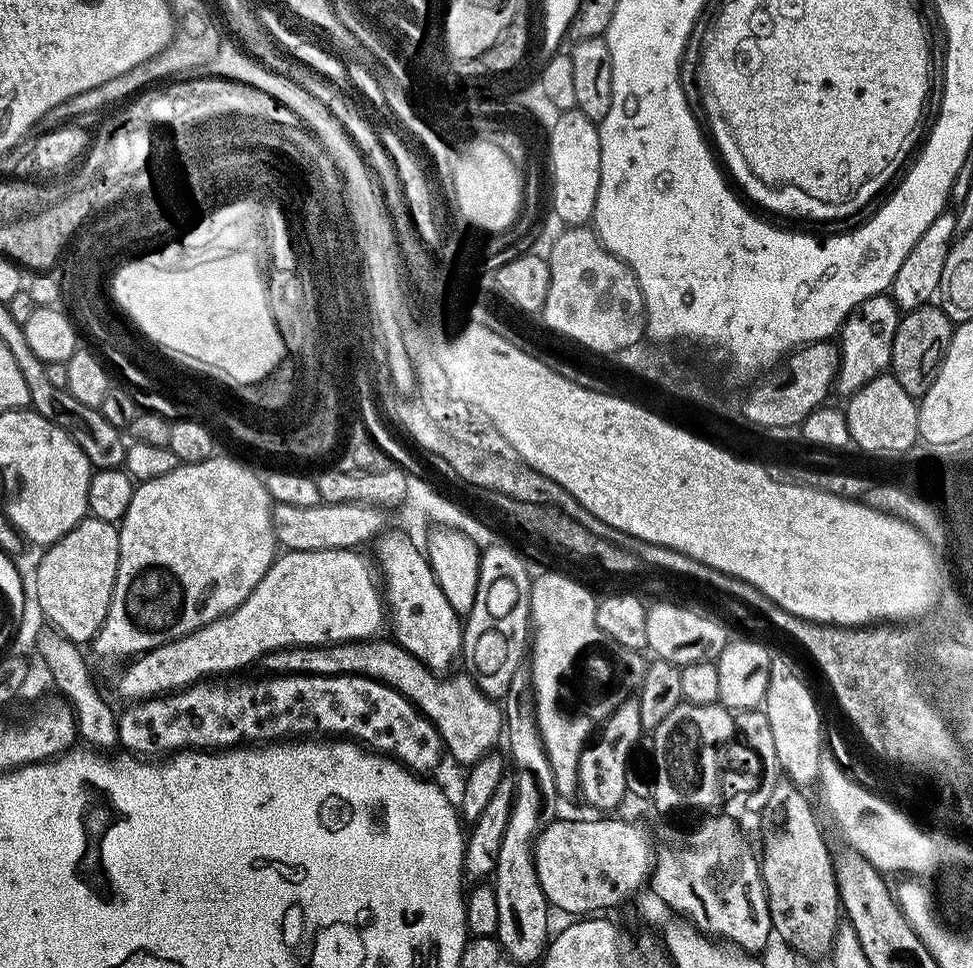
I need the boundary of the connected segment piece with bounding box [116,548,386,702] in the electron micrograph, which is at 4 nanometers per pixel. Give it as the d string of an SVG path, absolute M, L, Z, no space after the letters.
M331 548L317 552L284 550L266 570L262 582L232 612L222 618L162 646L141 652L116 680L116 692L124 702L143 702L153 696L166 696L189 688L201 680L236 674L247 664L255 665L267 652L294 646L341 644L347 640L370 640L381 635L380 627L386 624L386 600L378 587L378 576L371 559L359 556L350 548Z

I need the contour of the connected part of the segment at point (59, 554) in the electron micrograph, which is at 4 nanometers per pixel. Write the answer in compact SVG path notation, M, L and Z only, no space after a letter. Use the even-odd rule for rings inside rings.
M85 518L75 524L62 539L43 549L44 557L36 568L34 587L38 594L38 603L42 608L45 621L67 640L79 646L87 645L96 639L96 631L106 618L106 610L110 610L110 602L114 594L114 582L118 574L118 558L120 557L120 529L116 524L102 522L95 518Z

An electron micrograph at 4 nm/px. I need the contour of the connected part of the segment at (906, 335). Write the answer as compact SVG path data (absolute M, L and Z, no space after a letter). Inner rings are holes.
M927 304L907 311L895 331L894 345L889 364L890 374L913 399L921 399L937 376L937 370L952 340L954 322L936 304Z

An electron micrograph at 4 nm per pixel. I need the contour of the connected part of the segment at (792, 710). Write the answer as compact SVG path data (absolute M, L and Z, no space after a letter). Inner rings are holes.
M779 654L773 655L770 682L762 705L769 719L780 770L799 786L815 785L819 774L819 752L826 744L824 728L820 725L820 708L808 689L808 684L796 673L796 668Z

